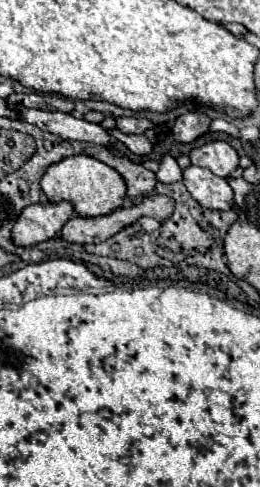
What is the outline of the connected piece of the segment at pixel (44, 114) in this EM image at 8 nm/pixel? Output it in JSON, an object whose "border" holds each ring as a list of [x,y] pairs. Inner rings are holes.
{"border":[[[24,109],[20,111],[20,119],[28,121],[42,131],[60,135],[62,139],[74,139],[74,141],[88,141],[102,147],[112,145],[112,137],[106,129],[102,129],[96,123],[88,123],[84,119],[76,119],[68,113],[60,111],[40,111],[40,109]]]}

